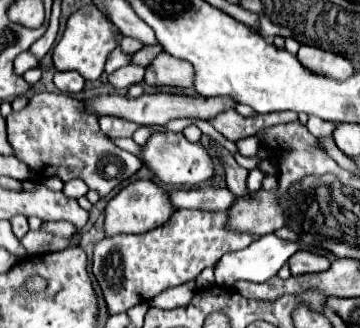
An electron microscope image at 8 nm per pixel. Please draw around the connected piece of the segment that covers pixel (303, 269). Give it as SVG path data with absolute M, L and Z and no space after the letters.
M299 250L293 254L293 260L289 260L289 268L293 276L299 274L313 274L313 272L323 272L329 268L329 260L321 254L313 254L307 250Z

